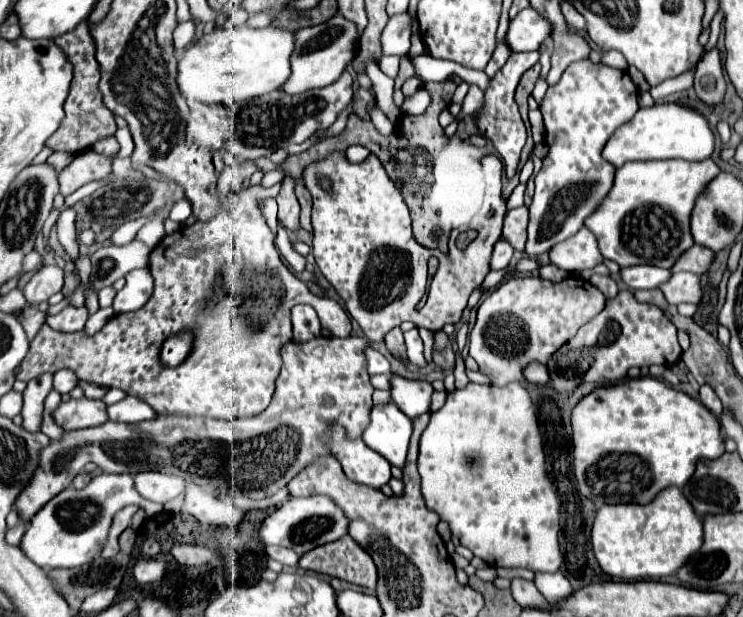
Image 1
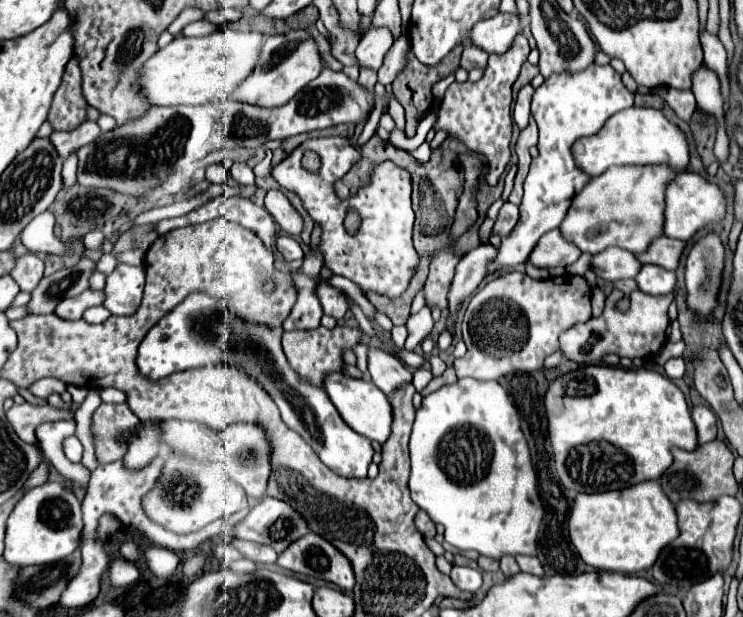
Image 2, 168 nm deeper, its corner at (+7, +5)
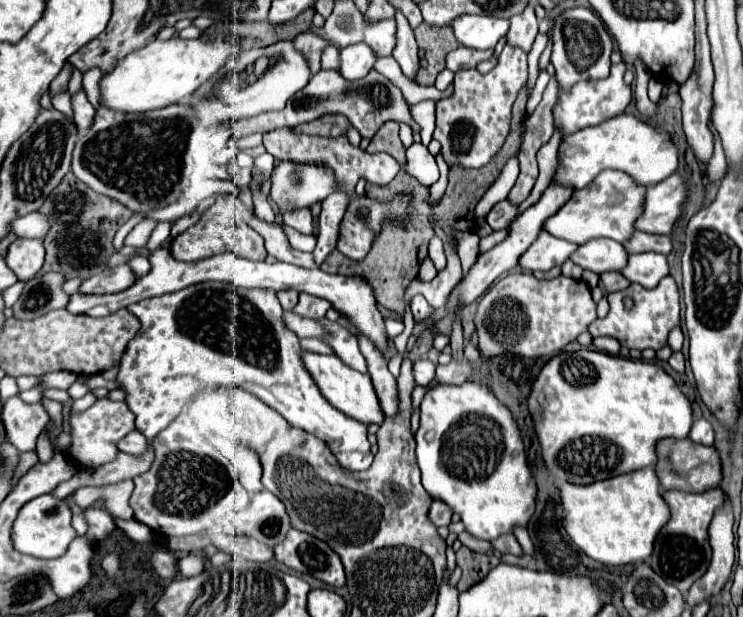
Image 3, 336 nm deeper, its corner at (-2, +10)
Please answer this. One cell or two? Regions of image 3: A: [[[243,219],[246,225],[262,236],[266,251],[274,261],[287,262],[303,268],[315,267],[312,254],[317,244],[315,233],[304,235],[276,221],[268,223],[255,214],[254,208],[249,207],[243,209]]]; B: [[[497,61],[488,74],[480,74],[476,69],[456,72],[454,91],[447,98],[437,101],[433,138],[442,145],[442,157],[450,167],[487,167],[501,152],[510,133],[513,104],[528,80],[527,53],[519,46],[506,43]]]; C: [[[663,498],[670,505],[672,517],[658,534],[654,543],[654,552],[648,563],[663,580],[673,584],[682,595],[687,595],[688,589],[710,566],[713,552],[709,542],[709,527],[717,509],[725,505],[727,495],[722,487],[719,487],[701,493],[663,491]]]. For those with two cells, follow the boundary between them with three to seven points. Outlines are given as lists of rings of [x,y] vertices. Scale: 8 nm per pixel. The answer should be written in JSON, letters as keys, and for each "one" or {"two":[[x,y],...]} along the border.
{"A":{"two":[[284,226],[289,243],[296,249],[311,253]]},"B":"one","C":"one"}

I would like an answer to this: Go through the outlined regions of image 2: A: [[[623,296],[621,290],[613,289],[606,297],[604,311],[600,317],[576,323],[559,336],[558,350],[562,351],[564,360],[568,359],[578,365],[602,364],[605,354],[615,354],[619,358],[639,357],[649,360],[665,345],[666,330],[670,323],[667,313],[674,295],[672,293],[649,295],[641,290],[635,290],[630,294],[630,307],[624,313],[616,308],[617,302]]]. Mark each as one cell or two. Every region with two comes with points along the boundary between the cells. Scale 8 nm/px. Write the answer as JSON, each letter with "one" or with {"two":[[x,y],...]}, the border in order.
{"A":"one"}

